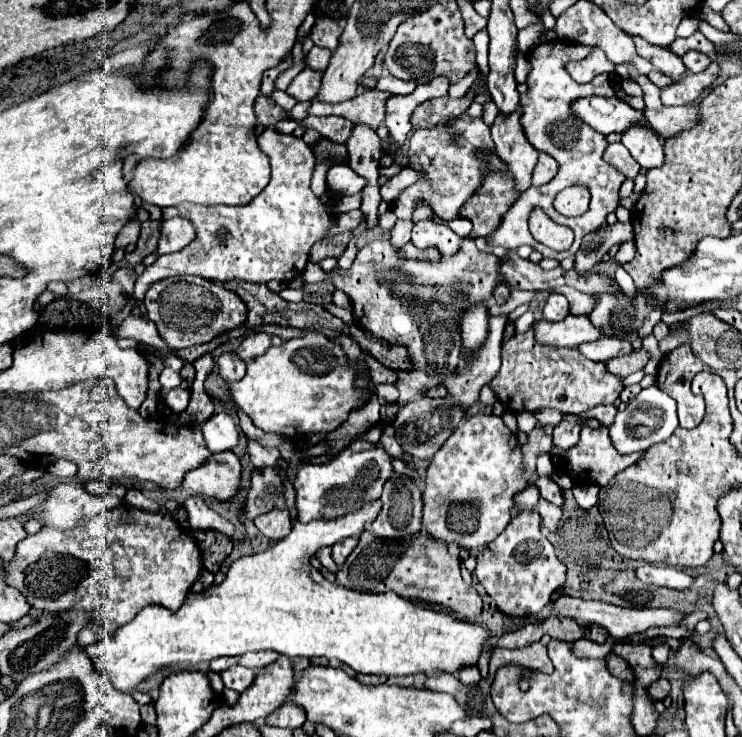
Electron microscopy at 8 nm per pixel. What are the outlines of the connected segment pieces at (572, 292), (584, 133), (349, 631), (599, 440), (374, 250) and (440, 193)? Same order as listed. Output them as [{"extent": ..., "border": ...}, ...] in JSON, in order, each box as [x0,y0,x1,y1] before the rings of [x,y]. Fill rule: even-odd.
[{"extent":[559,287,597,315],"border":[[[561,287],[559,293],[563,293],[569,301],[569,307],[571,307],[571,313],[573,315],[583,315],[583,313],[591,313],[597,305],[595,297],[593,295],[585,295],[573,287]]]},{"extent":[489,39,625,262],"border":[[[555,39],[555,41],[549,41],[549,43],[541,43],[537,45],[531,53],[529,53],[529,63],[531,63],[531,71],[527,75],[527,87],[529,91],[525,95],[521,95],[521,127],[525,131],[525,137],[529,139],[529,143],[539,151],[539,153],[547,153],[551,155],[557,165],[559,165],[559,171],[557,175],[543,187],[531,187],[527,189],[513,205],[511,209],[505,213],[501,225],[495,229],[493,235],[489,235],[489,245],[499,245],[499,247],[507,247],[507,249],[513,249],[513,247],[521,247],[521,245],[529,245],[533,249],[537,249],[539,253],[543,253],[543,257],[553,257],[553,259],[559,259],[559,262],[563,261],[565,257],[571,257],[577,253],[579,245],[581,245],[581,239],[591,233],[591,231],[597,231],[601,227],[601,223],[605,221],[605,217],[609,213],[613,213],[619,205],[619,187],[623,185],[625,181],[625,175],[621,175],[621,171],[617,171],[613,165],[605,163],[603,161],[603,153],[605,153],[605,147],[609,145],[605,135],[593,131],[587,123],[581,123],[581,119],[577,119],[573,115],[573,111],[569,111],[569,103],[573,103],[573,99],[579,99],[579,97],[615,97],[615,91],[609,83],[609,75],[603,73],[603,75],[597,75],[591,83],[587,85],[579,85],[571,79],[571,75],[565,71],[565,63],[567,61],[577,61],[577,59],[585,59],[589,53],[593,51],[593,47],[589,45],[583,45],[583,43],[569,43],[569,41],[563,41],[563,39]],[[569,185],[585,185],[589,187],[591,191],[591,207],[585,215],[579,215],[579,217],[563,217],[559,215],[555,209],[553,209],[553,199],[555,195],[569,187]],[[533,207],[541,207],[553,221],[557,221],[559,225],[567,225],[569,229],[573,229],[575,233],[575,241],[571,245],[569,251],[553,251],[541,243],[537,243],[533,239],[533,235],[529,233],[529,227],[527,227],[527,219],[529,219],[529,213],[533,211]]]},{"extent":[85,469,493,693],"border":[[[286,469],[280,471],[279,475],[283,479],[286,507],[292,518],[292,531],[285,539],[281,539],[263,553],[237,559],[231,565],[221,585],[207,587],[201,595],[189,593],[183,607],[179,607],[177,611],[165,609],[161,605],[145,607],[137,613],[137,617],[131,623],[117,629],[113,639],[97,641],[95,645],[85,647],[89,659],[93,661],[93,667],[101,675],[105,675],[105,679],[109,679],[113,687],[131,693],[137,689],[137,685],[143,679],[163,669],[167,663],[185,661],[195,665],[195,663],[207,663],[217,657],[243,655],[249,651],[263,651],[263,649],[271,649],[287,657],[337,659],[353,667],[357,673],[375,673],[375,675],[455,673],[465,667],[477,667],[481,653],[493,649],[489,645],[489,637],[491,637],[489,631],[477,623],[457,619],[451,613],[437,613],[425,609],[409,599],[395,595],[392,591],[385,593],[353,591],[327,581],[317,569],[313,569],[309,557],[315,555],[315,551],[321,549],[323,545],[333,545],[345,537],[361,535],[365,531],[365,525],[379,515],[381,501],[377,499],[375,503],[363,503],[357,511],[351,511],[337,519],[319,519],[303,525],[295,519],[296,492],[292,482],[287,478]]]},{"extent":[565,425,643,487],"border":[[[583,425],[579,443],[565,453],[565,461],[567,461],[569,473],[577,473],[577,475],[589,477],[589,479],[595,481],[599,487],[605,487],[617,473],[621,473],[623,469],[631,467],[631,465],[637,463],[641,457],[643,457],[643,453],[619,455],[619,453],[613,449],[613,445],[611,445],[607,427],[597,427],[597,429],[593,429],[593,427],[589,427],[589,425]]]},{"extent":[303,237,503,407],"border":[[[467,237],[463,239],[457,255],[449,259],[441,257],[437,263],[429,263],[427,259],[405,259],[401,257],[399,247],[389,241],[371,241],[357,253],[349,269],[323,271],[319,265],[309,263],[303,271],[303,281],[317,283],[331,279],[333,285],[351,299],[353,317],[361,327],[391,345],[403,345],[409,349],[413,371],[399,371],[399,381],[395,383],[401,391],[397,401],[401,407],[421,397],[423,391],[443,385],[443,381],[455,373],[461,359],[461,329],[457,327],[457,319],[465,307],[485,303],[493,289],[503,283],[497,273],[499,263],[499,257],[481,253],[475,247],[475,241]],[[417,285],[433,287],[433,295],[417,295]],[[431,303],[441,305],[449,311],[449,315],[429,315],[427,307]]]},{"extent":[393,115,507,221],"border":[[[461,115],[461,117],[453,119],[453,123],[449,123],[449,125],[413,131],[413,135],[409,139],[407,161],[409,161],[409,167],[413,167],[415,171],[421,171],[425,175],[425,179],[419,179],[417,183],[409,185],[407,191],[403,191],[399,195],[399,199],[395,201],[395,209],[393,209],[397,219],[411,219],[417,201],[427,201],[433,207],[435,215],[441,217],[443,221],[455,219],[459,207],[481,185],[483,173],[487,169],[507,171],[507,165],[501,159],[497,159],[495,149],[493,149],[489,161],[481,161],[475,157],[475,149],[487,149],[487,147],[493,149],[489,127],[483,123],[483,119],[473,119],[469,115]]]}]

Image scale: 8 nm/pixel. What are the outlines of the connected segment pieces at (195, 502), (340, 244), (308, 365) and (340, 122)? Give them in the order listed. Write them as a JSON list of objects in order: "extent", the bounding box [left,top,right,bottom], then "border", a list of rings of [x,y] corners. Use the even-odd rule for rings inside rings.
[{"extent":[185,495,233,537],"border":[[[193,495],[185,501],[185,509],[189,513],[189,523],[193,529],[215,529],[221,531],[223,535],[231,537],[233,535],[233,525],[221,517],[219,513],[215,513],[201,495]]]},{"extent":[309,233,351,263],"border":[[[341,233],[341,235],[337,235],[335,239],[323,239],[323,241],[315,243],[315,247],[311,249],[309,261],[311,261],[311,263],[319,263],[319,261],[323,261],[325,257],[335,257],[335,259],[339,259],[339,255],[345,251],[345,247],[347,247],[347,243],[349,243],[349,237],[351,237],[351,233]]]},{"extent":[227,331,375,437],"border":[[[309,331],[303,337],[285,341],[279,347],[269,347],[265,355],[249,361],[245,379],[231,383],[227,389],[235,405],[253,419],[255,427],[263,429],[265,433],[295,437],[299,433],[331,433],[345,423],[351,411],[365,407],[369,397],[375,393],[375,385],[369,383],[367,387],[361,387],[357,385],[359,377],[369,377],[369,365],[363,357],[349,361],[335,339]]]},{"extent":[301,115,355,145],"border":[[[309,115],[309,117],[305,117],[301,121],[301,125],[305,129],[319,131],[323,139],[329,139],[329,141],[333,141],[337,145],[345,145],[347,139],[349,139],[349,135],[351,135],[351,131],[353,131],[353,127],[355,127],[347,119],[335,117],[335,115],[329,115],[329,117],[311,117]]]}]

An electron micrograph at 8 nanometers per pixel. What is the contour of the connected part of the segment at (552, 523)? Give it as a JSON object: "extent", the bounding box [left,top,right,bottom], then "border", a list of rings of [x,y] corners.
{"extent":[537,497,561,531],"border":[[[541,497],[537,511],[539,511],[541,519],[543,519],[543,525],[545,525],[547,529],[555,531],[557,525],[559,525],[559,521],[561,521],[561,507],[557,507],[557,505],[553,505],[553,503],[549,503],[549,501],[545,501],[545,499]]]}

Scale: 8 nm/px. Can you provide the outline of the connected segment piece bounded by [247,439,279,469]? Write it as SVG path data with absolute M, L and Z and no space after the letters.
M249 439L249 443L247 443L247 449L251 449L251 453L253 453L253 465L259 469L259 467L265 467L265 465L277 465L277 459L279 459L279 451L277 449L273 449L273 451L269 451L269 449L265 449L263 445L259 445L257 441L253 441L253 439Z

